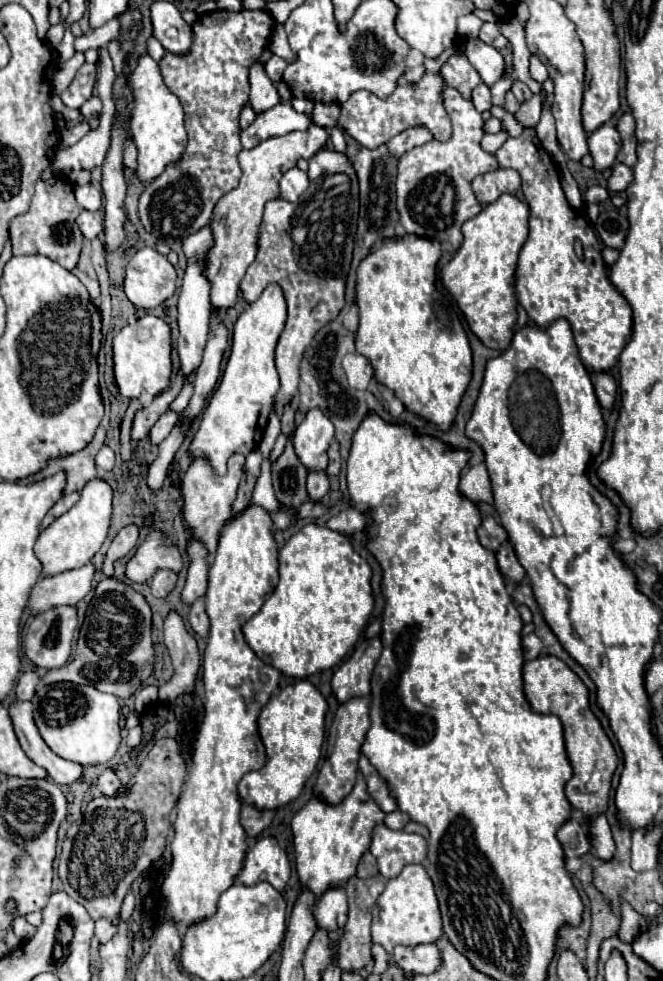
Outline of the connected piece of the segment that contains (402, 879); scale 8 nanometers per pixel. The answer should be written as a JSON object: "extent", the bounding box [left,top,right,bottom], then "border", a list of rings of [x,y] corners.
{"extent":[372,865,442,953],"border":[[[406,865],[398,877],[386,883],[386,889],[380,893],[372,909],[372,941],[392,953],[396,945],[436,943],[442,933],[440,907],[430,875],[424,865]]]}

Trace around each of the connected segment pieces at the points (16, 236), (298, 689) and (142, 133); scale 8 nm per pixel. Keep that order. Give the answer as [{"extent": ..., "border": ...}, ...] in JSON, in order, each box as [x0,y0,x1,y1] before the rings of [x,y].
[{"extent":[10,175,84,271],"border":[[[54,175],[50,179],[38,179],[30,209],[10,221],[12,255],[44,255],[60,263],[64,269],[72,271],[78,263],[78,255],[84,241],[84,235],[76,225],[76,217],[80,213],[82,207],[74,199],[74,185],[66,177]]]},{"extent":[238,681,326,811],"border":[[[298,681],[270,697],[258,717],[258,733],[266,747],[266,765],[242,777],[238,785],[242,803],[264,811],[284,807],[300,795],[322,755],[326,709],[326,699],[310,681]]]},{"extent":[130,55,186,181],"border":[[[144,55],[138,59],[138,67],[132,71],[132,93],[136,99],[132,119],[130,119],[130,131],[134,135],[134,145],[138,149],[138,169],[136,175],[142,181],[152,181],[170,163],[176,163],[180,155],[186,149],[186,129],[184,129],[184,111],[178,101],[178,97],[164,85],[162,73],[158,63]]]}]

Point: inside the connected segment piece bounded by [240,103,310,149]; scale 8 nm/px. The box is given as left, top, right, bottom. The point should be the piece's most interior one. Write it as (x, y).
(280, 119)

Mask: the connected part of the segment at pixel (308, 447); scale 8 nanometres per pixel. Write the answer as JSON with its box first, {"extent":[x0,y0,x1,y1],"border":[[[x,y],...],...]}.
{"extent":[294,409,334,471],"border":[[[312,409],[306,413],[302,425],[294,431],[294,449],[300,463],[308,471],[326,471],[328,455],[326,449],[334,439],[334,425],[328,421],[320,409]]]}

